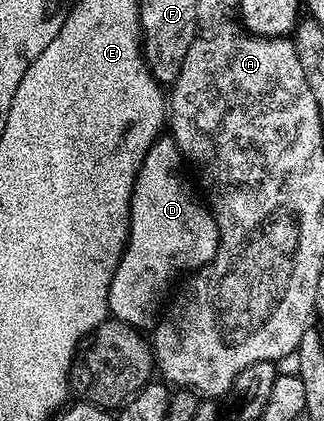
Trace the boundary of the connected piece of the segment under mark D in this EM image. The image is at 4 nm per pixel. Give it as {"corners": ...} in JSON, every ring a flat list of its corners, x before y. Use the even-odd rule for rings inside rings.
{"corners":[[163,134,152,142,136,174,136,182,130,199,130,233,126,239,126,248,122,251,122,257,116,266,116,274,112,274,112,286,108,290,108,306,113,319,123,320,125,324,130,324,139,330,149,329,159,319,160,309,168,293,175,287,174,279,181,272,193,273,203,268,208,262,212,262,212,258,216,258,218,223,214,220,213,212,200,199,192,180,192,185,190,185,185,171,187,172,184,167,184,157,176,146,173,136]]}

